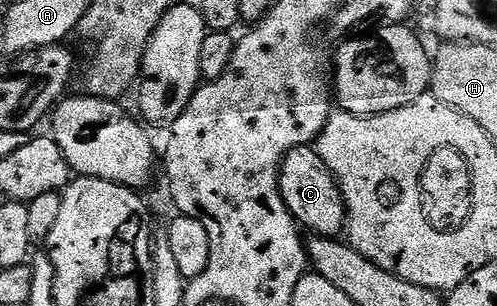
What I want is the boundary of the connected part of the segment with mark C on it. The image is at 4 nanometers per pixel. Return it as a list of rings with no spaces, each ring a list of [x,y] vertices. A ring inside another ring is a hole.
[[[313,145],[292,148],[292,152],[288,152],[284,156],[284,160],[278,168],[278,187],[288,212],[303,231],[309,232],[311,230],[309,233],[319,238],[338,238],[345,231],[346,205],[344,204],[344,196],[340,192],[338,181],[328,168],[328,164],[324,164],[324,160],[320,160],[318,151]]]

